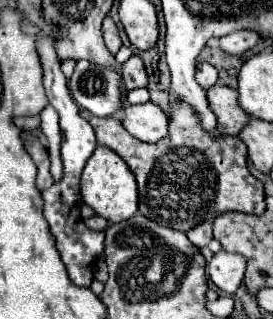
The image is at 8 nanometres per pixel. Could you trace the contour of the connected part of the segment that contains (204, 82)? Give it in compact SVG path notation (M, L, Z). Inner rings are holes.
M200 61L196 65L196 81L202 89L210 89L212 85L218 83L218 71L214 65L206 63L206 61Z

